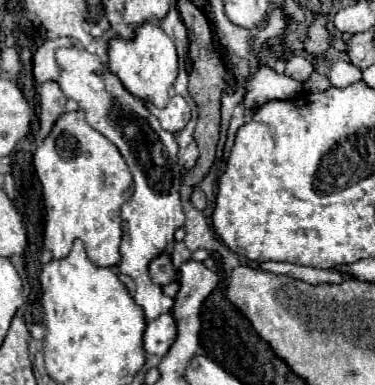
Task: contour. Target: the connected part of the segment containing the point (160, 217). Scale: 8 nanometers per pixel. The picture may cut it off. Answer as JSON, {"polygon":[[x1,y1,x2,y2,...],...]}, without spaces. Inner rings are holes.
{"polygon":[[70,46,58,48,56,60,60,64,58,86,66,98,72,98,86,112,86,122,104,134,124,156,132,176,134,194,122,206,122,260,118,272,128,274,136,282,134,300,142,306,146,320,154,320,174,306,174,300,162,294,160,286,150,282,148,266,158,252,166,252,174,244,174,232,184,226,185,214,180,204,180,166,178,166,178,144,174,136,162,130,158,118,150,108,136,96,132,96,118,76,114,76,108,66,86,48]]}

